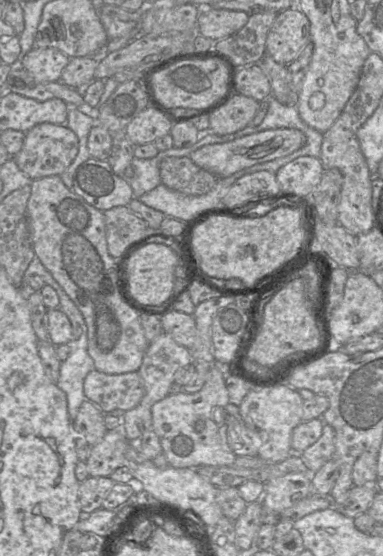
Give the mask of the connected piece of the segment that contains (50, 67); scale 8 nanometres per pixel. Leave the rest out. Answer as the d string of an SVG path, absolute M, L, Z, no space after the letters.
M33 47L21 56L20 65L37 81L53 82L60 80L69 59L70 57L58 49Z

